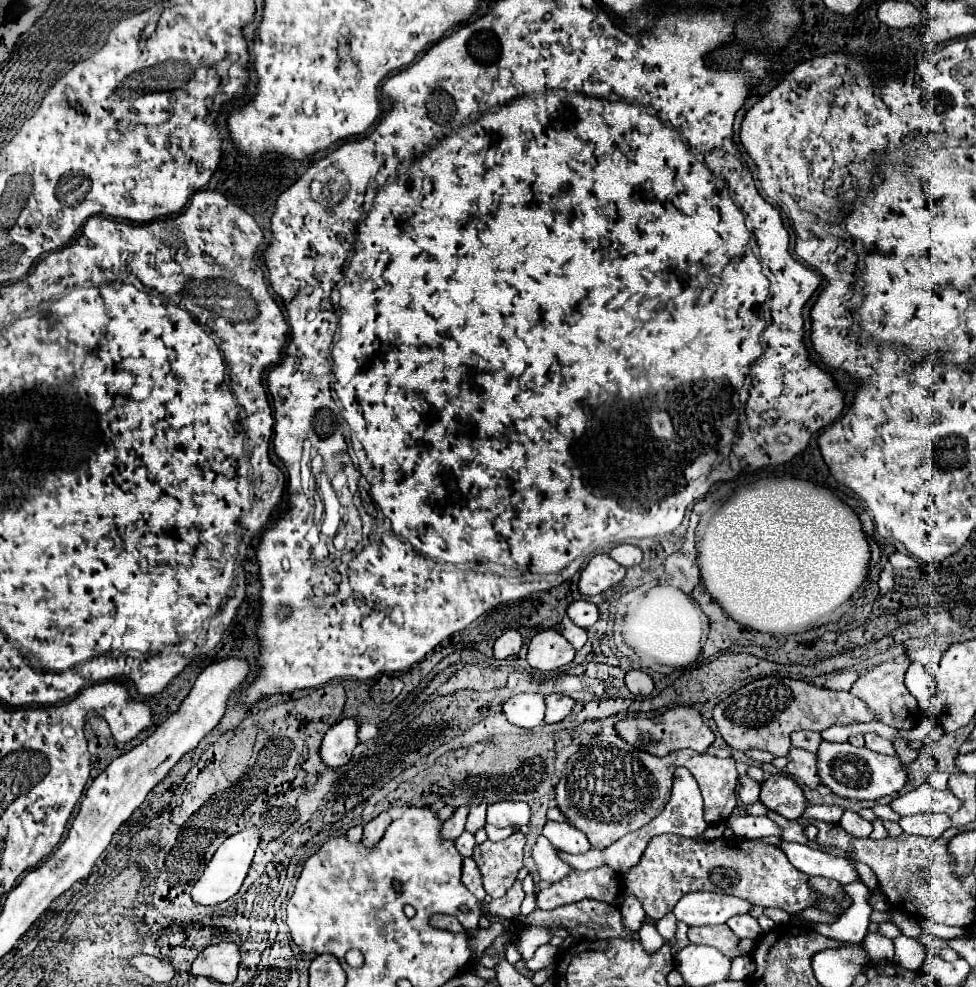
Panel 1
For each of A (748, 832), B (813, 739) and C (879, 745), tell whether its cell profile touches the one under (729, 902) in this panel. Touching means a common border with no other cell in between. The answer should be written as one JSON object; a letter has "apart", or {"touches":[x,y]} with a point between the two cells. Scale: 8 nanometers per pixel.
{"A":"apart","B":"apart","C":"apart"}

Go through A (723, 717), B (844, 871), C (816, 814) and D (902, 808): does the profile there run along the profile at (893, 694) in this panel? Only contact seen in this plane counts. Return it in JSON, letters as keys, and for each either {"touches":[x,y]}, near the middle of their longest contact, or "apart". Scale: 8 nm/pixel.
{"A":{"touches":[866,704]},"B":"apart","C":"apart","D":"apart"}

